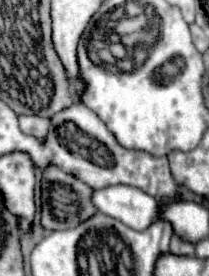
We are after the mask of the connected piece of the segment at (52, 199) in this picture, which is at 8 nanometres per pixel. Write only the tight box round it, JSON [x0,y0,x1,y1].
[40,165,98,231]

